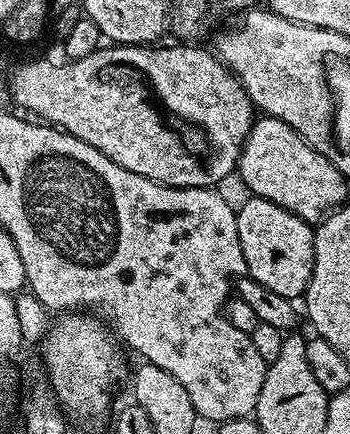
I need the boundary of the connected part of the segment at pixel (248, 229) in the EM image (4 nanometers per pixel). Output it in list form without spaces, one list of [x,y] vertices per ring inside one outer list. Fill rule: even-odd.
[[[250,195],[248,199],[236,209],[239,246],[243,246],[247,275],[289,301],[304,297],[315,258],[314,225],[261,196]]]

